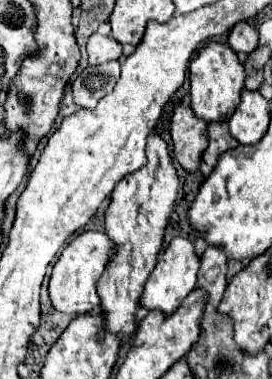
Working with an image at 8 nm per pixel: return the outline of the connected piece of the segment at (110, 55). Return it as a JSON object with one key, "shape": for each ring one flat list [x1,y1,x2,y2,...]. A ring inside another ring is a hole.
{"shape":[[94,33,88,39,86,49,88,49,90,65,102,65,102,63,108,63,108,61,120,61,124,57,122,55,122,45,116,39,100,35,100,33]]}

